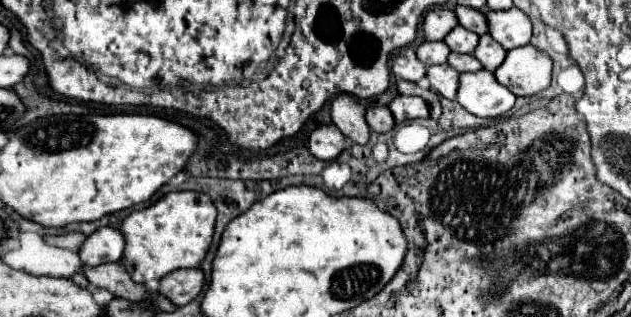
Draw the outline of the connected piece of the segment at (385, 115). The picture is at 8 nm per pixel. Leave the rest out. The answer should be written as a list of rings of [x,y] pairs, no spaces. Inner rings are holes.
[[[379,105],[369,107],[365,117],[367,117],[369,127],[373,131],[377,131],[377,133],[387,133],[387,131],[391,131],[395,127],[395,119],[393,119],[393,115],[391,115],[391,111],[387,107],[379,107]]]

